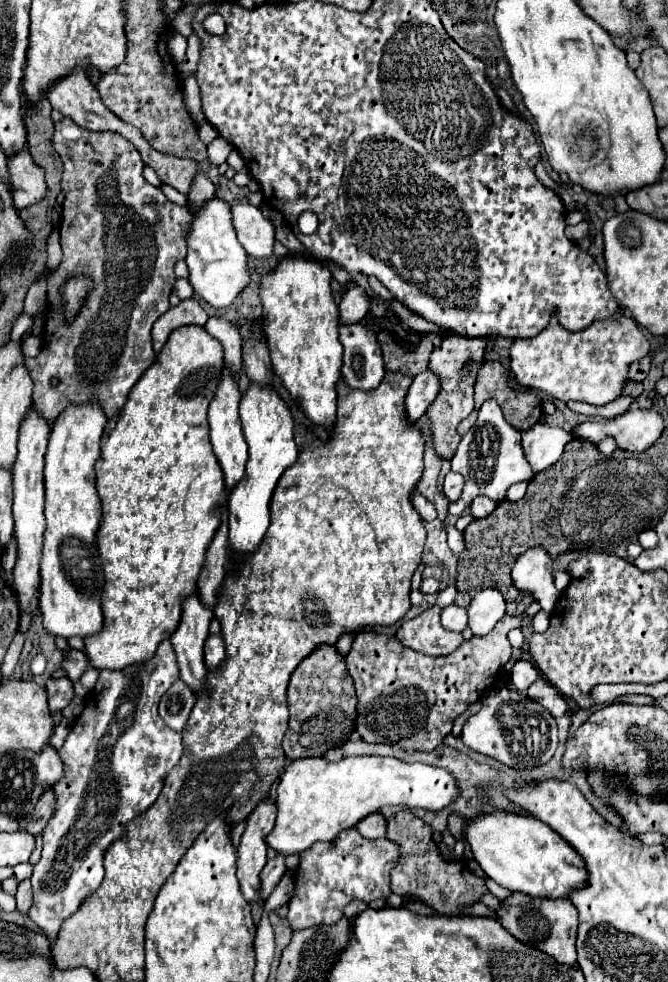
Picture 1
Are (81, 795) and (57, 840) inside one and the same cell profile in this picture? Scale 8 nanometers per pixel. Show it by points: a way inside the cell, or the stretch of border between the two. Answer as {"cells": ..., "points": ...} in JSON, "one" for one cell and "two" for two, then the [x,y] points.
{"cells":"one","points":[[56,839]]}

